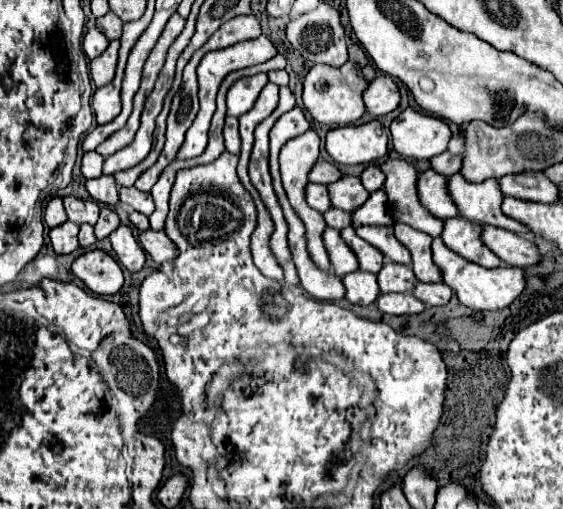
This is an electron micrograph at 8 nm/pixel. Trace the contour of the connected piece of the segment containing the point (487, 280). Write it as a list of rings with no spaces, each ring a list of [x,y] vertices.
[[[439,238],[433,240],[433,262],[441,270],[443,282],[455,292],[459,302],[463,306],[471,308],[471,310],[501,310],[501,308],[507,308],[525,288],[525,278],[523,278],[521,268],[515,268],[515,266],[481,268],[479,264],[473,264],[473,262],[461,258],[461,256],[457,256],[449,248],[445,248],[445,244]]]

